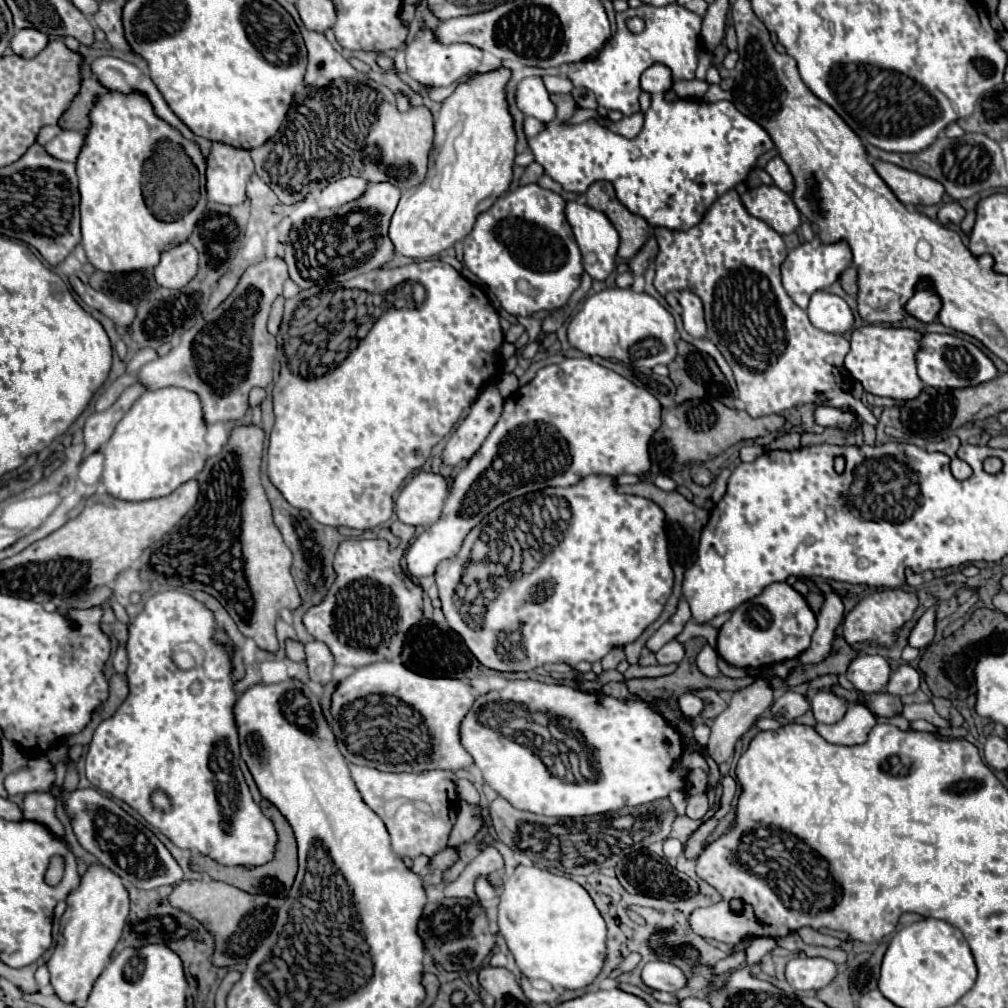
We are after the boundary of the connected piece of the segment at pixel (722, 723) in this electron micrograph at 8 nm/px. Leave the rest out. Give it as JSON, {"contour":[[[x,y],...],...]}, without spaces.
{"contour":[[[794,659],[794,661],[778,663],[778,665],[770,667],[768,671],[764,671],[762,677],[760,677],[754,685],[750,685],[750,687],[746,687],[746,689],[742,689],[742,691],[736,691],[736,693],[732,695],[732,701],[730,701],[728,709],[724,709],[724,711],[712,721],[712,735],[710,735],[710,741],[708,741],[708,751],[710,751],[712,759],[716,759],[716,763],[724,763],[724,761],[732,755],[736,741],[738,741],[738,739],[750,729],[750,725],[770,707],[770,703],[772,703],[772,699],[774,699],[774,691],[772,691],[770,683],[768,683],[768,677],[772,677],[772,675],[786,677],[788,671],[790,671],[796,663],[798,663],[796,659]]]}

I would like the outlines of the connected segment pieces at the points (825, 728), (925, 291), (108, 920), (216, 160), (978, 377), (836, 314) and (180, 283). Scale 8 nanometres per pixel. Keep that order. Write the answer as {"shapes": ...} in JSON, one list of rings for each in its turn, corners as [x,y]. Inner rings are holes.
{"shapes":[[[[850,705],[844,719],[834,725],[818,723],[814,729],[828,743],[834,745],[860,745],[868,739],[870,729],[876,725],[874,715],[864,705]]],[[[922,279],[916,285],[914,295],[904,305],[904,311],[922,323],[932,323],[938,317],[940,309],[942,309],[942,299],[938,297],[938,293],[932,287],[932,281],[928,279]]],[[[90,865],[82,875],[80,887],[68,895],[66,903],[68,907],[62,915],[62,935],[46,965],[56,995],[64,1003],[82,1007],[90,995],[94,981],[104,971],[116,943],[120,941],[128,917],[128,891],[124,889],[118,875],[106,871],[102,865]]],[[[214,143],[208,155],[206,189],[210,201],[240,205],[246,199],[246,185],[254,173],[250,151]]],[[[926,333],[922,337],[922,347],[916,355],[918,361],[918,375],[920,379],[936,389],[962,389],[962,387],[974,387],[986,381],[992,381],[998,377],[998,369],[994,363],[970,341],[964,341],[954,335],[942,335],[942,333]]],[[[816,291],[808,305],[808,317],[814,327],[840,335],[844,331],[850,331],[854,325],[854,313],[848,307],[848,303],[832,293]]],[[[182,243],[162,253],[162,259],[154,269],[154,277],[162,287],[182,289],[194,279],[196,269],[198,269],[198,251],[190,243]]]]}

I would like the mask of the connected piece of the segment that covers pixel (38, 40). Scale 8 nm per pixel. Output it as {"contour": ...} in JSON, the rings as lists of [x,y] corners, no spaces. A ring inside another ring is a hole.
{"contour":[[[22,29],[18,31],[14,37],[12,37],[12,43],[10,43],[10,49],[24,57],[24,59],[32,59],[36,57],[44,47],[48,45],[48,37],[40,31],[34,31],[34,29]]]}

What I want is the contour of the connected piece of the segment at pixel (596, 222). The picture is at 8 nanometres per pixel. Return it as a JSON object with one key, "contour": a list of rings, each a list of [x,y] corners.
{"contour":[[[570,201],[566,205],[566,217],[572,225],[582,255],[596,253],[596,263],[588,265],[586,273],[592,279],[604,281],[614,271],[620,241],[618,231],[602,211],[596,211],[588,205],[580,205],[576,201]]]}

